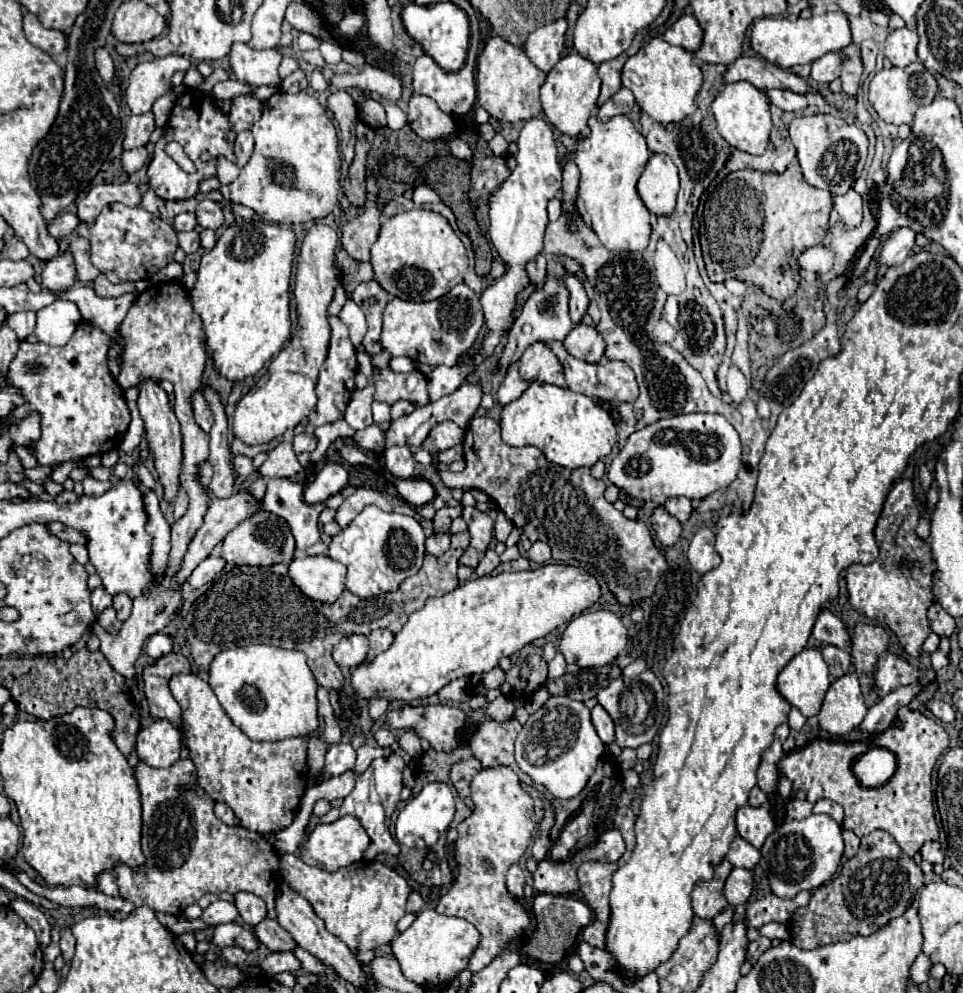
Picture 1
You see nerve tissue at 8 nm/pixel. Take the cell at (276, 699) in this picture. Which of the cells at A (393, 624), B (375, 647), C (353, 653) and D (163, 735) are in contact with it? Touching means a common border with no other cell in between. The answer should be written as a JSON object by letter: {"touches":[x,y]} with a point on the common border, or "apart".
{"A":{"touches":[274,646]},"B":"apart","C":"apart","D":"apart"}

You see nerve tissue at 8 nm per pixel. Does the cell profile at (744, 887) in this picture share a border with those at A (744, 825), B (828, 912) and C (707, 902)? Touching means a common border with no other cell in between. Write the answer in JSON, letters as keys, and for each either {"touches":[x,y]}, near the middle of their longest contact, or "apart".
{"A":"apart","B":"apart","C":{"touches":[723,886]}}

